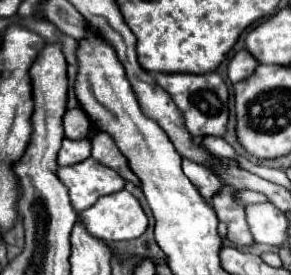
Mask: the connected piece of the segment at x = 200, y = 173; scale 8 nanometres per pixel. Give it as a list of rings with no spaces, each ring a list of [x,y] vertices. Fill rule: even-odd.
[[[187,158],[183,160],[183,172],[195,184],[199,194],[203,194],[205,200],[209,200],[221,188],[221,180],[211,170],[207,170],[201,164],[195,164]]]

